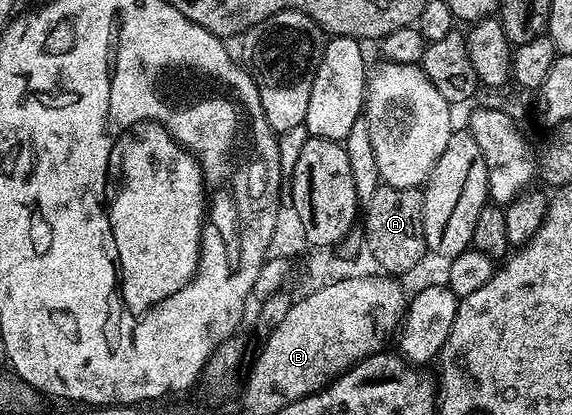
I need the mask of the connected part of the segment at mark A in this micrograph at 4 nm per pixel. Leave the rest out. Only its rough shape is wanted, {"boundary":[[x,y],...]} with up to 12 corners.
{"boundary":[[381,185],[362,239],[400,277],[426,254],[423,190]]}

